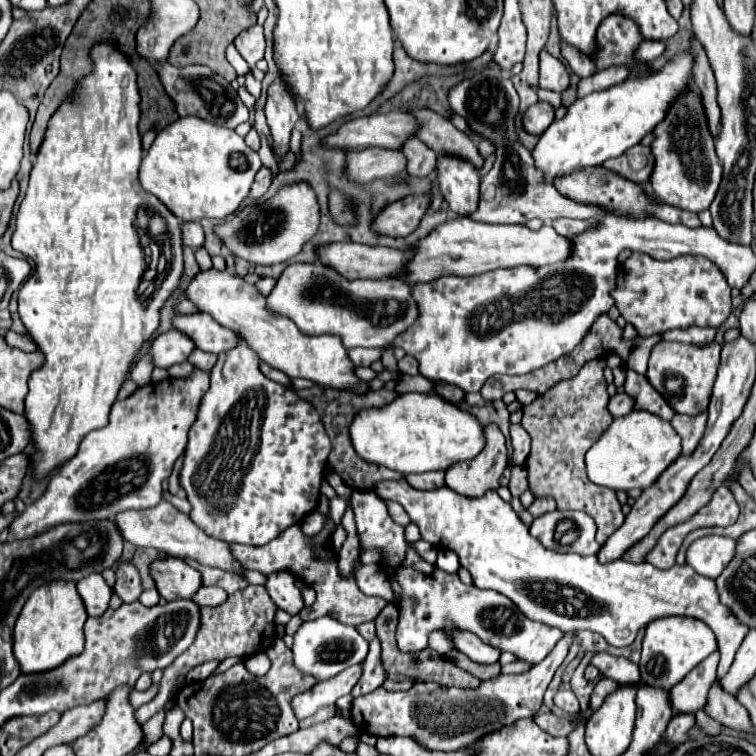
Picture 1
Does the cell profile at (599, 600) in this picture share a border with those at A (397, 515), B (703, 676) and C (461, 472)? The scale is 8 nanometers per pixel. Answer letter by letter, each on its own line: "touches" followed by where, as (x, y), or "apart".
A: touches (400, 506)
B: touches (718, 664)
C: touches (465, 495)

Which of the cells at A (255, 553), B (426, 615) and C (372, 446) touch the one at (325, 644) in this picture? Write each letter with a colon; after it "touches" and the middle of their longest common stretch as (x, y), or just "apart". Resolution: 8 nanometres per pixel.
A: touches (333, 619)
B: apart
C: apart

